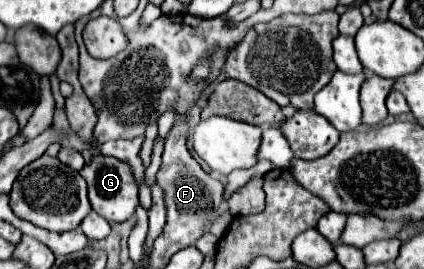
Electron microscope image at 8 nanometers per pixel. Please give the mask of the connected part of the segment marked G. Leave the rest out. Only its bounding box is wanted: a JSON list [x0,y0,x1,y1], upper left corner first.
[79,154,137,222]

